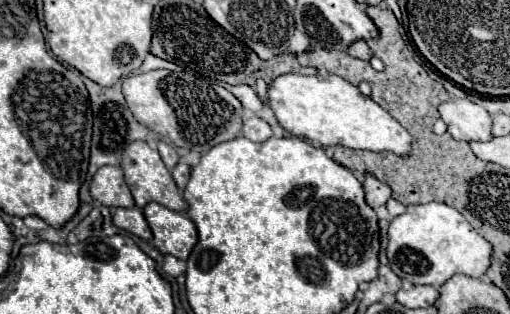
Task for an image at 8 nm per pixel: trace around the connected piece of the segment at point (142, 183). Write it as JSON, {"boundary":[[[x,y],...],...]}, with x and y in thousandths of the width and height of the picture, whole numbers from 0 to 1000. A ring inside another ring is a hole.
{"boundary":[[[273,449],[273,455],[257,455],[257,468],[249,468],[249,481],[241,487],[241,551],[245,551],[245,583],[253,583],[253,602],[257,602],[257,621],[265,634],[265,653],[269,659],[284,659],[288,646],[304,640],[327,666],[339,666],[347,678],[367,678],[371,653],[367,640],[359,634],[355,608],[347,602],[339,564],[335,564],[335,545],[324,532],[324,519],[316,513],[316,494],[308,481],[300,481],[288,455]]]}

